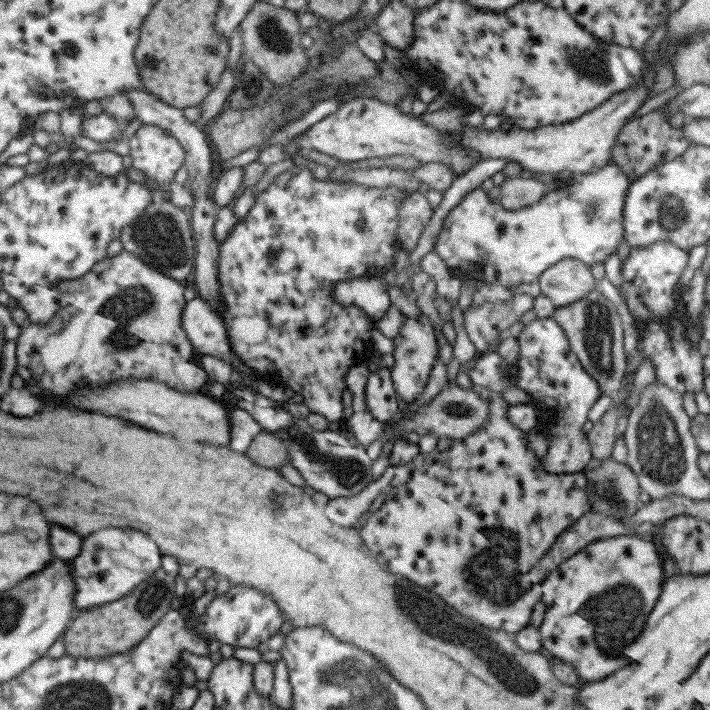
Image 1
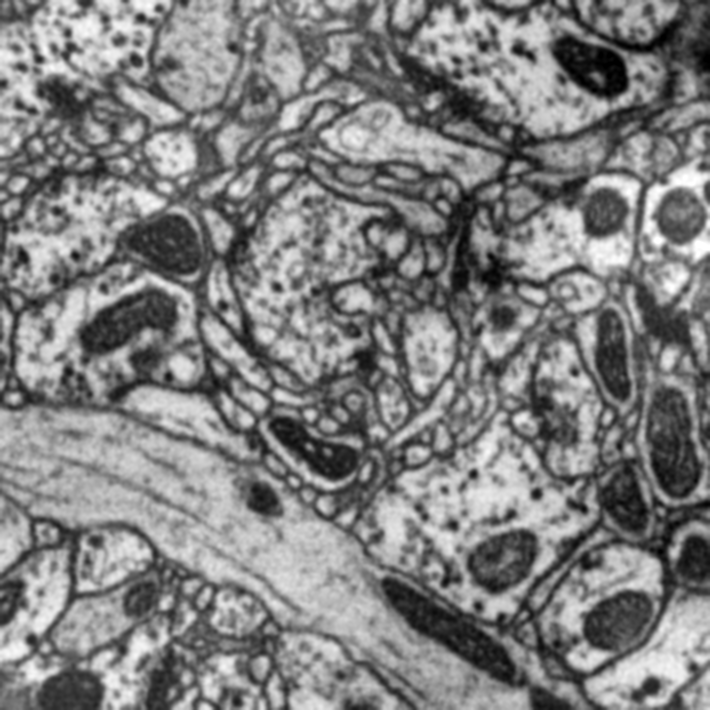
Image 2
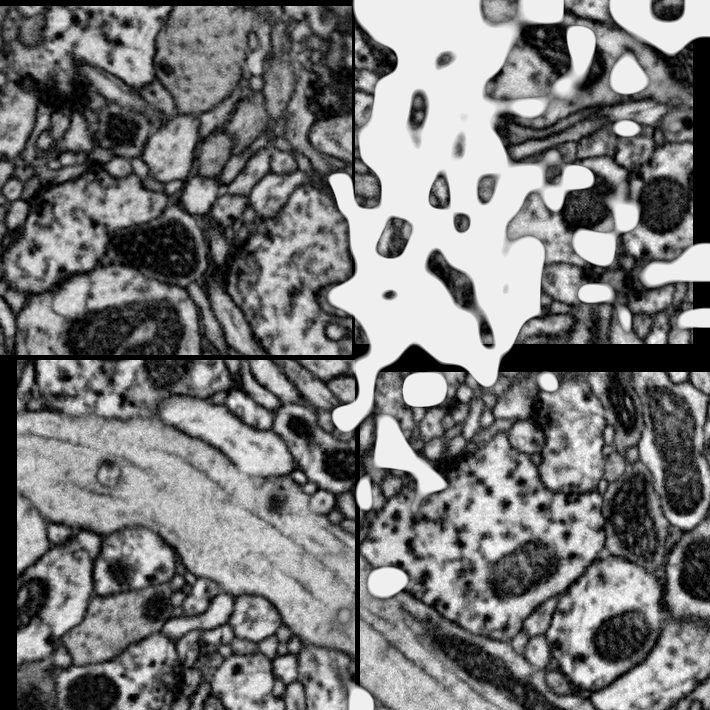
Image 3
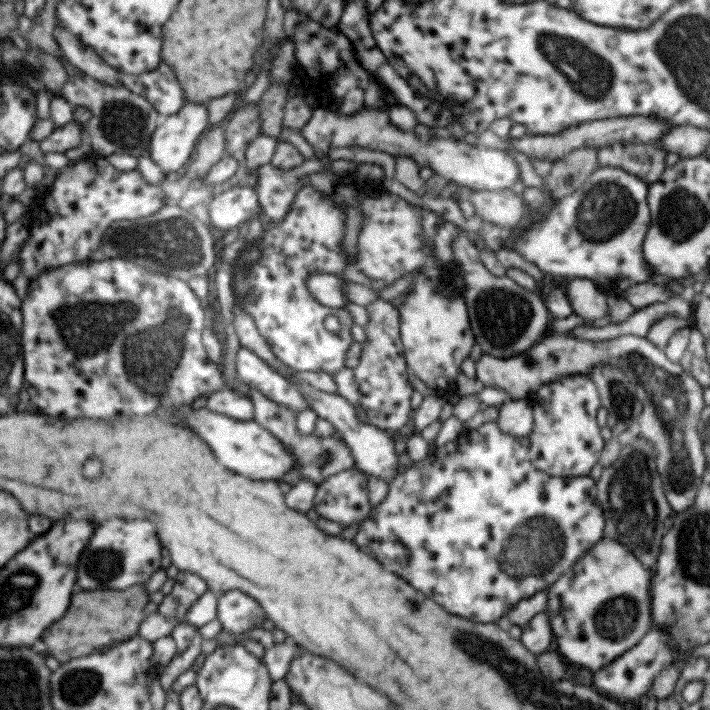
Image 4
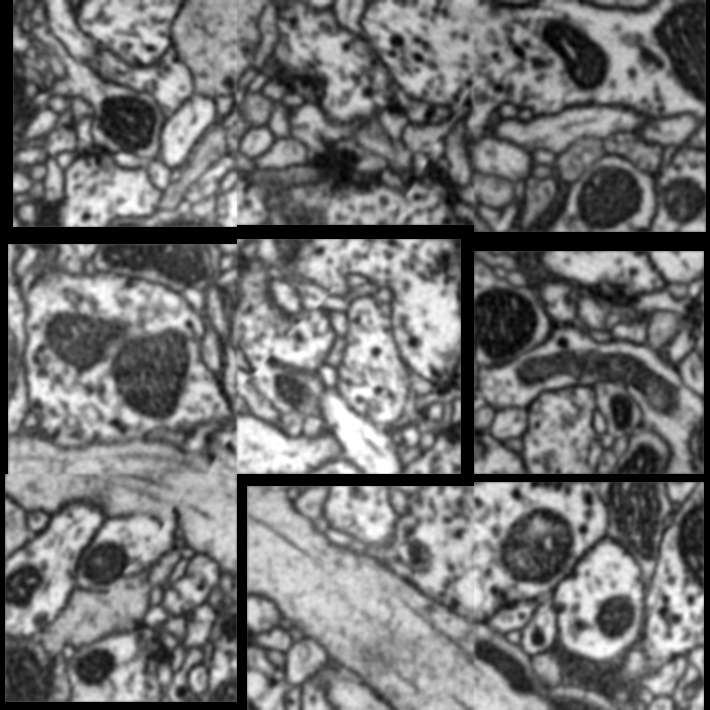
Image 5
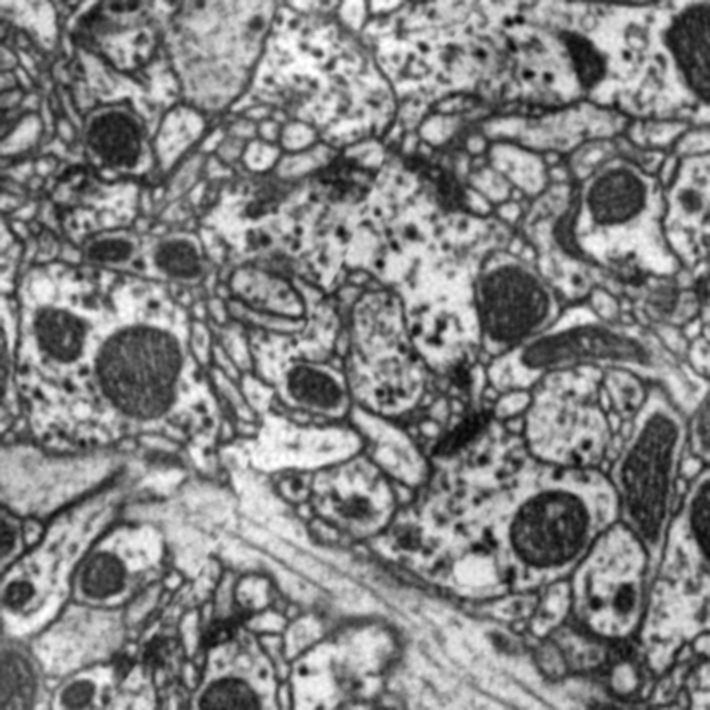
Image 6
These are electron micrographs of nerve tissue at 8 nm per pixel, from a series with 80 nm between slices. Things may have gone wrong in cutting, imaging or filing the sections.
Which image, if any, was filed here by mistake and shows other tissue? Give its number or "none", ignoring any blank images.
none

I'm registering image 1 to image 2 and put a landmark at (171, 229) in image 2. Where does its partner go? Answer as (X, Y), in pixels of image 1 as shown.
(161, 223)

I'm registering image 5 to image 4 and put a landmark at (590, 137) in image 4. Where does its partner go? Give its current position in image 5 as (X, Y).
(592, 123)

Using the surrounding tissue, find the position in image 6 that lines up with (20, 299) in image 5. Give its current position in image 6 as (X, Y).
(11, 298)

